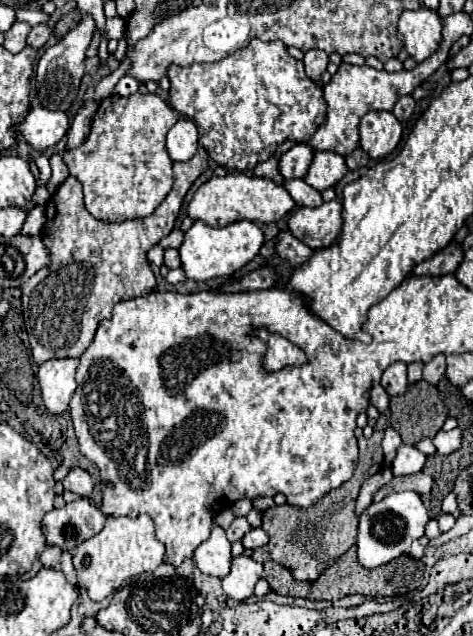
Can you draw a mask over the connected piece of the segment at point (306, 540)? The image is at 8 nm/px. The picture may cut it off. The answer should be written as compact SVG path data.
M374 431L372 437L368 439L364 435L358 437L360 463L354 475L350 477L350 481L342 483L338 489L332 489L330 493L326 493L326 497L322 497L318 505L312 505L310 509L298 509L296 505L284 503L284 505L274 505L268 511L264 511L262 529L268 533L270 541L264 547L256 549L252 559L258 563L272 559L284 565L296 581L304 581L304 583L314 583L324 569L334 565L334 561L356 543L358 517L354 513L354 501L358 497L360 485L364 483L364 479L378 473L384 463L382 447L380 447L382 437L384 437L382 431Z

